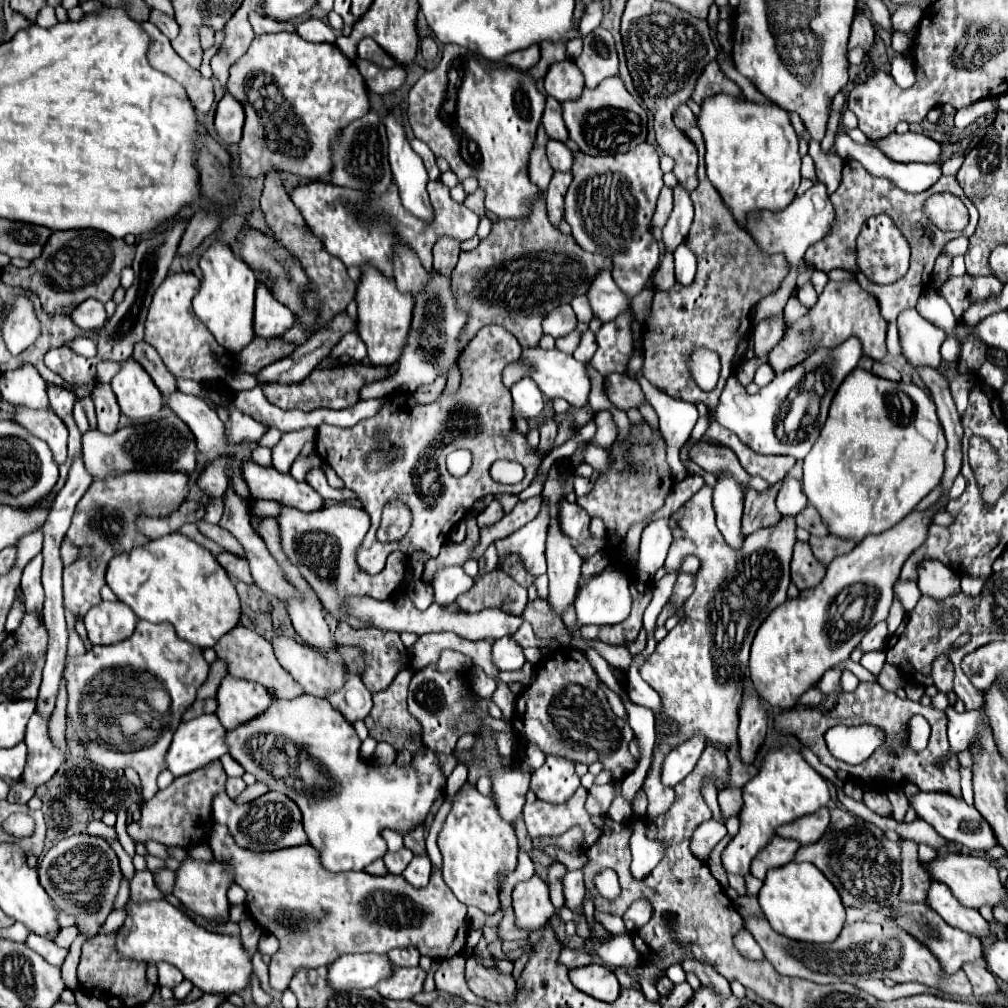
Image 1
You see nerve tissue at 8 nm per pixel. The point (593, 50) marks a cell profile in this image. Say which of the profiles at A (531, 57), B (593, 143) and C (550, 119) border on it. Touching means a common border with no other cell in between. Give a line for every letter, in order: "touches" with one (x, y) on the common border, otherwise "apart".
A: apart
B: touches (600, 81)
C: apart

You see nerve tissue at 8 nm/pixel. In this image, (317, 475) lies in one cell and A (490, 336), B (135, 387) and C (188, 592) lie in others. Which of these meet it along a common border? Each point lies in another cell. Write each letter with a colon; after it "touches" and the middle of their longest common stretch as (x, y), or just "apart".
A: touches (351, 491)
B: apart
C: apart

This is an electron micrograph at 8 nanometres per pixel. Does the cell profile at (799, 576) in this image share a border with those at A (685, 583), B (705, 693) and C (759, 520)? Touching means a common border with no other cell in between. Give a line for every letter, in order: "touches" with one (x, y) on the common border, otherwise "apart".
A: apart
B: touches (790, 561)
C: apart

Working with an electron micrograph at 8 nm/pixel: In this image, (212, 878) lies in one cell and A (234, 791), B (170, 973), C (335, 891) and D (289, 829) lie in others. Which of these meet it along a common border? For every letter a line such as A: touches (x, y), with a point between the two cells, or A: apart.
A: apart
B: apart
C: touches (230, 864)
D: apart

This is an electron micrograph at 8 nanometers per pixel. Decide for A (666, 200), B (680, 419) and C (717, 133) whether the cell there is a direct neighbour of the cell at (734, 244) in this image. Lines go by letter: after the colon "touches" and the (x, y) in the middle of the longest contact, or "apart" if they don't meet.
A: apart
B: touches (665, 392)
C: touches (710, 180)

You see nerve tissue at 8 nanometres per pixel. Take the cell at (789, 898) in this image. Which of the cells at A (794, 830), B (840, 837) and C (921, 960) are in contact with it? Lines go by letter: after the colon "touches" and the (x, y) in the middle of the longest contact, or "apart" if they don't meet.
A: apart
B: touches (824, 876)
C: touches (800, 939)

